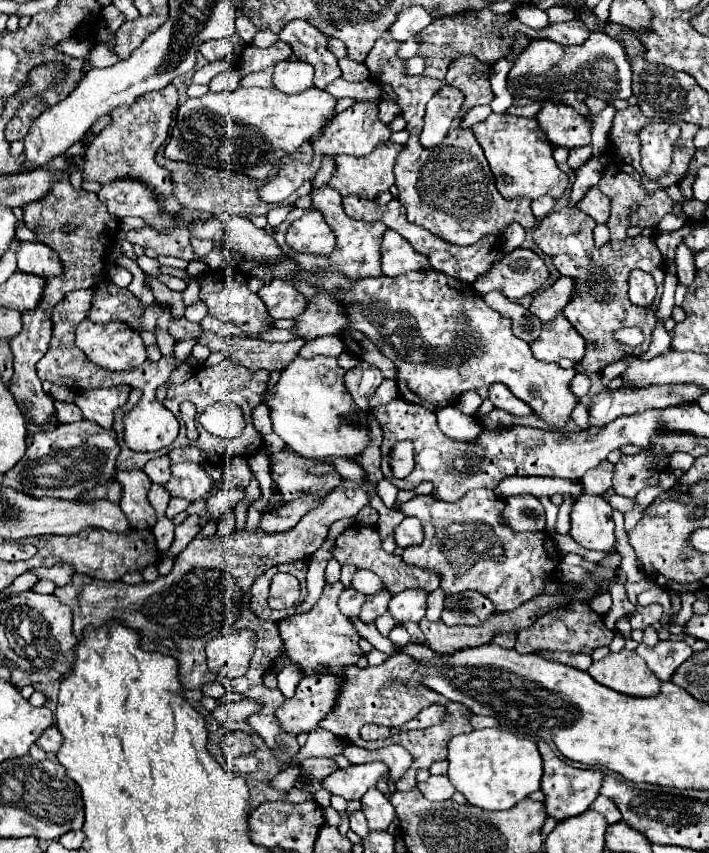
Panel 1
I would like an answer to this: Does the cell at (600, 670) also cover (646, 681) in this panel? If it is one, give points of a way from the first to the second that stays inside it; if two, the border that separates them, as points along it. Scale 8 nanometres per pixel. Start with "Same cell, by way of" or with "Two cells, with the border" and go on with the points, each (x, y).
Same cell, by way of (619, 670)

